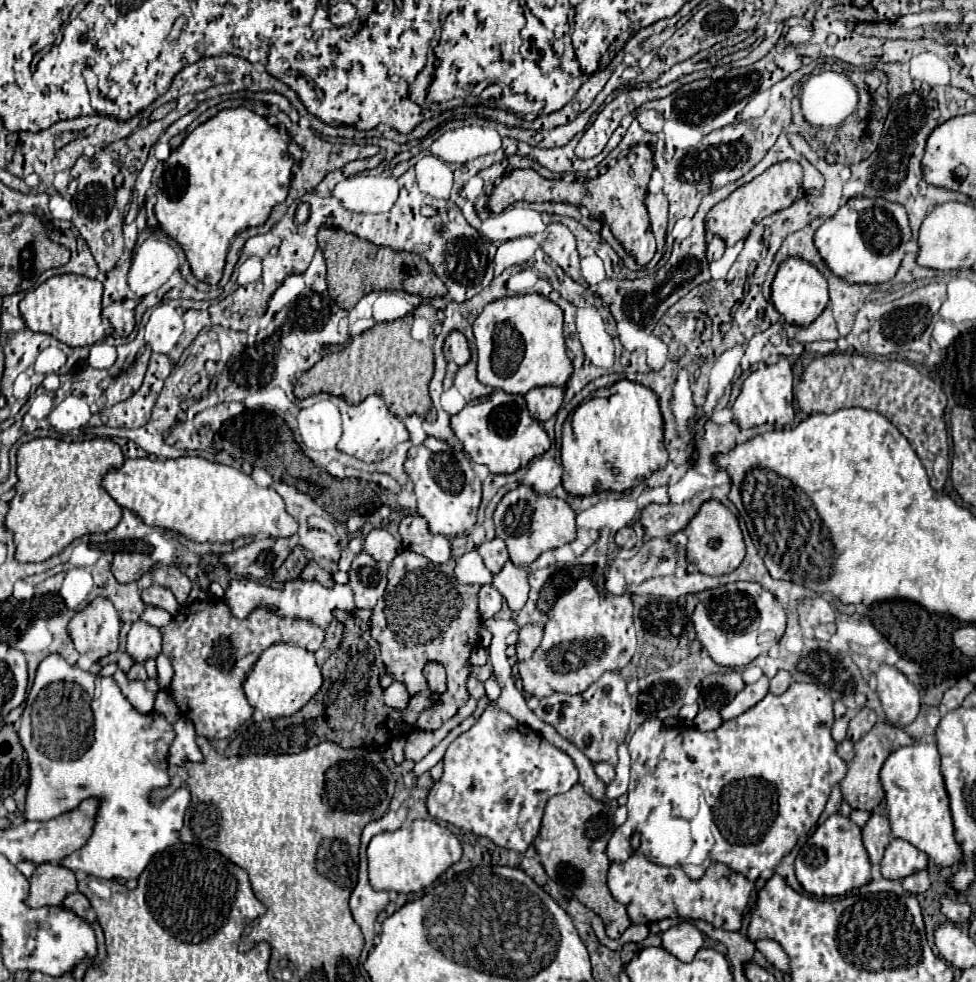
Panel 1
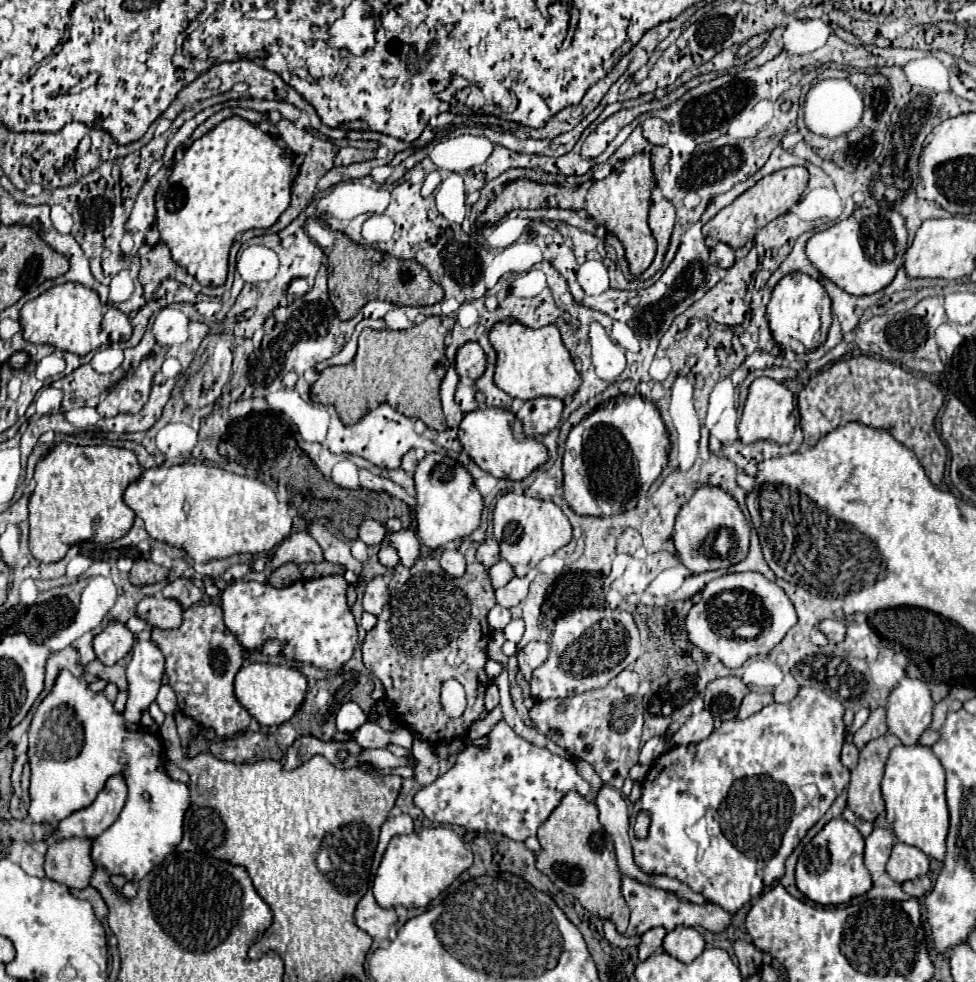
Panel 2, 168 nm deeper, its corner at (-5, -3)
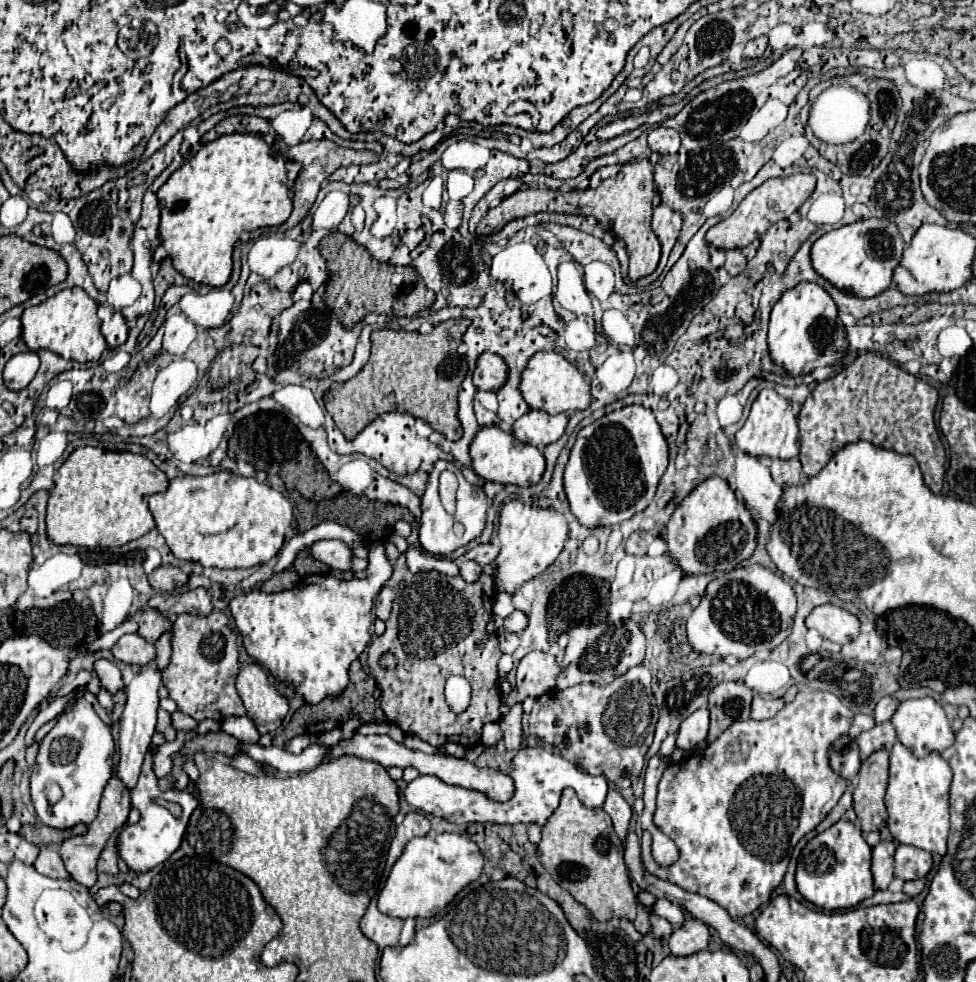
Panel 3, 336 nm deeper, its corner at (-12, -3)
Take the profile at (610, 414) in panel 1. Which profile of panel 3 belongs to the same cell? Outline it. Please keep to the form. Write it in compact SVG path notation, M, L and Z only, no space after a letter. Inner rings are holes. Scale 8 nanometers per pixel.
M631 404L581 428L565 468L565 494L575 518L587 526L613 526L643 512L667 470L669 446L651 408Z

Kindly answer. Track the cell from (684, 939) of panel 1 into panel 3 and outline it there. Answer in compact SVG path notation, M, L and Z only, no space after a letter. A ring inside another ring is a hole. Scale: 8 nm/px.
M689 918L681 928L673 930L669 938L669 950L673 956L691 956L707 950L709 928L695 918Z

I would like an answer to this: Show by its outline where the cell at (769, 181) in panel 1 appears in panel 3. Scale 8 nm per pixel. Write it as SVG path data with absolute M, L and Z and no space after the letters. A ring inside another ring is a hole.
M811 172L791 174L791 176L785 176L785 178L771 178L771 180L763 182L761 186L757 186L753 192L749 192L729 218L711 226L707 230L705 238L707 238L709 244L713 244L717 248L723 248L723 250L745 248L755 238L765 234L769 230L769 226L773 226L775 222L779 222L779 220L791 216L793 212L797 212L813 190L815 190L815 176Z

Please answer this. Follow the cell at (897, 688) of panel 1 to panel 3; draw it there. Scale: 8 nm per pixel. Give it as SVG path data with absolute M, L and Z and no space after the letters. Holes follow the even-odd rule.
M931 696L899 702L897 712L895 712L895 716L891 718L891 724L893 724L895 730L897 730L899 742L901 742L903 746L911 748L911 752L913 752L915 756L927 756L929 752L943 752L943 750L947 750L947 748L953 744L953 740L955 740L955 734L951 732L949 720L947 720L941 704L939 704L935 698L931 698Z

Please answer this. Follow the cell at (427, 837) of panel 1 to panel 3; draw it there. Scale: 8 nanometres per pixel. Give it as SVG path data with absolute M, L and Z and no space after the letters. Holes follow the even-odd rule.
M443 832L435 838L421 836L409 840L379 894L379 910L395 918L431 918L443 910L459 890L477 880L481 868L483 854L479 846L461 834Z

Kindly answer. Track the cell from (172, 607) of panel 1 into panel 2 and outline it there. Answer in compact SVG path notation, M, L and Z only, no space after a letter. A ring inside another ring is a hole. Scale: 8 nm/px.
M148 596L140 600L138 604L138 618L148 622L152 628L162 628L162 630L174 630L180 626L182 620L182 608L176 604L176 600L168 600L162 596Z

